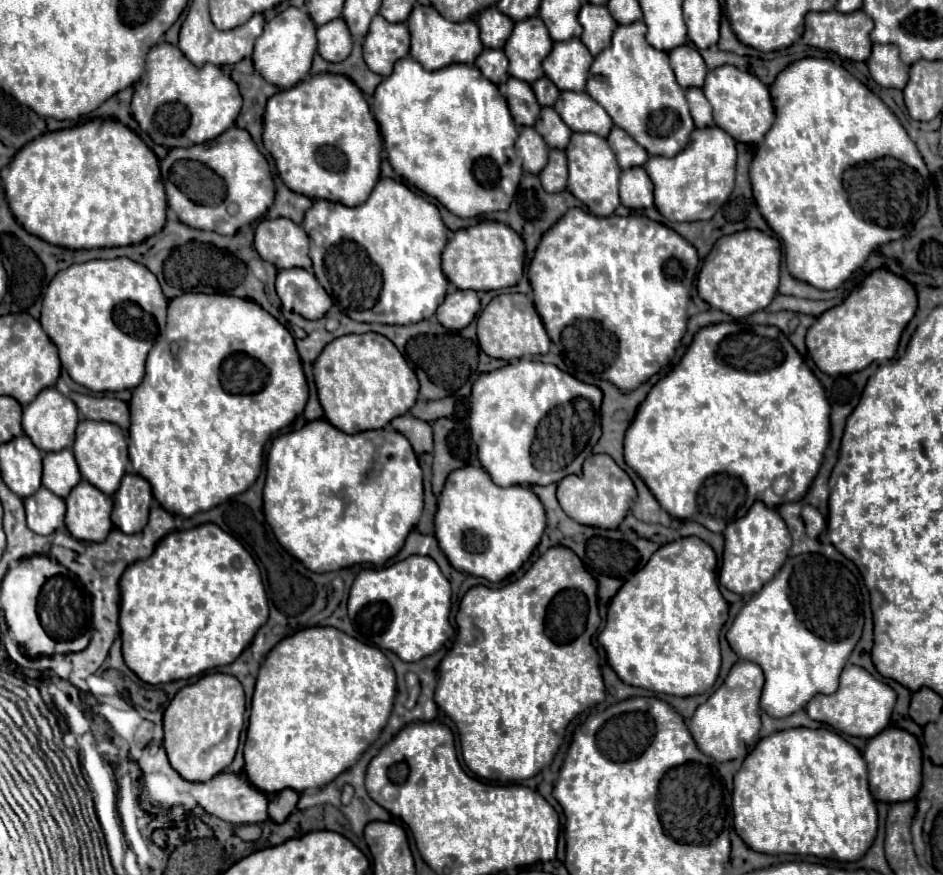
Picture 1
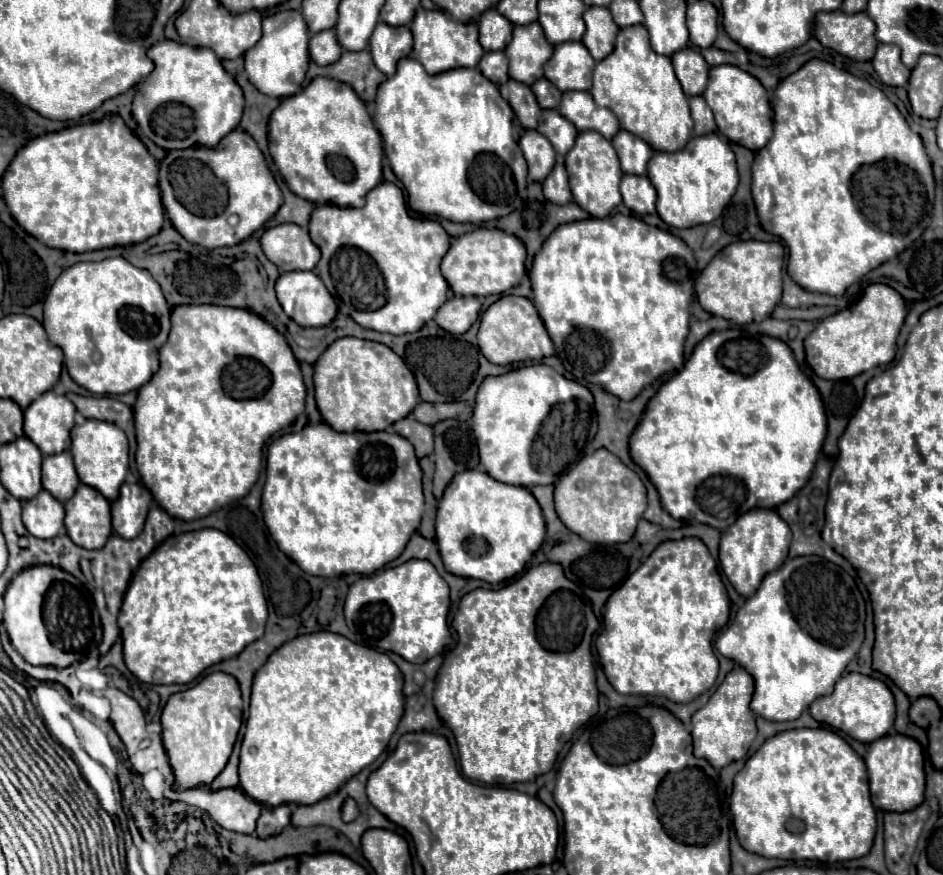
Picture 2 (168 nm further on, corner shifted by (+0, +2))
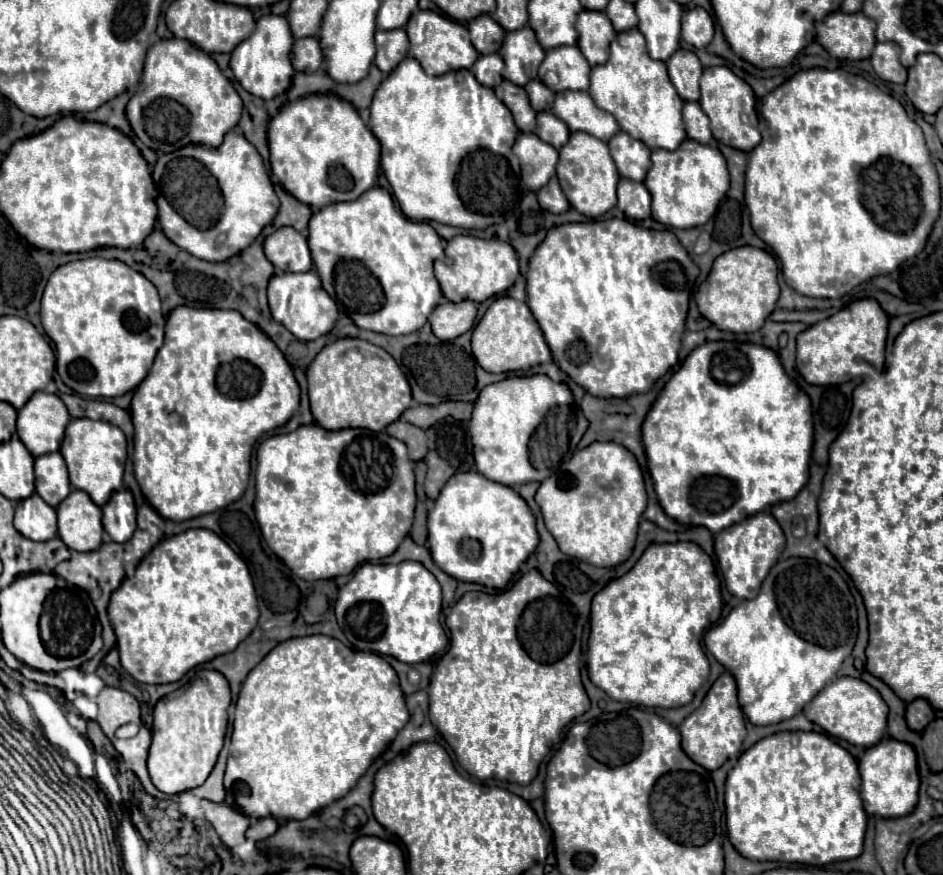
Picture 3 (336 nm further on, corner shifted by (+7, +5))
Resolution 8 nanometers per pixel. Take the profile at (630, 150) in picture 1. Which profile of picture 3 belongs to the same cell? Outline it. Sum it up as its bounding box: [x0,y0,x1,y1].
[609,132,651,182]

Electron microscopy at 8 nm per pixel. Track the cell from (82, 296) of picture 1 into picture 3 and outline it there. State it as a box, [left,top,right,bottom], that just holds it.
[41,258,165,398]

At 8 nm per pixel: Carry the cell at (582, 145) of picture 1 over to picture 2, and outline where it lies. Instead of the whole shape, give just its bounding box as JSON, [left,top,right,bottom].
[566,131,622,219]

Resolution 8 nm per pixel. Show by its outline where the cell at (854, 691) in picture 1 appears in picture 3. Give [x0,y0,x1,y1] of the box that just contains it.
[805,676,887,746]

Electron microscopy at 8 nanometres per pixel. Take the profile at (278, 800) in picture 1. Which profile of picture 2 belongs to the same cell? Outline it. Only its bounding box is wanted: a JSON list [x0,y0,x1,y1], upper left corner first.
[256,807,290,837]

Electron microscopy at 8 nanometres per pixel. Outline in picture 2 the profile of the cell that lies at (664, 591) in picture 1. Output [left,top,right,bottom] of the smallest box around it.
[596,539,730,703]

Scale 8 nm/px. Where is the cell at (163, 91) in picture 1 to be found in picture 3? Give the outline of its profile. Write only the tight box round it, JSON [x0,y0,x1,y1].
[127,40,243,152]

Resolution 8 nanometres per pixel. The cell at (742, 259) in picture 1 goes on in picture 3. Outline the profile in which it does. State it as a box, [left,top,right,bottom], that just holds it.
[695,246,779,332]

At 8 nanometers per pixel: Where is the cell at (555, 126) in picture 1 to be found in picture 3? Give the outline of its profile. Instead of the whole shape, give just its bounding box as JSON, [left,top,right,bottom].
[535,112,569,148]

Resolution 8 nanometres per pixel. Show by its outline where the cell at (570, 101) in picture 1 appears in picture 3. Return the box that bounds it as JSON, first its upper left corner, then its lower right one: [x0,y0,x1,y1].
[551,90,619,142]

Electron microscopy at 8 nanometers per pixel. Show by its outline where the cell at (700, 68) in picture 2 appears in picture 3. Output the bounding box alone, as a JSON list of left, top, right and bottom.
[667,50,703,102]

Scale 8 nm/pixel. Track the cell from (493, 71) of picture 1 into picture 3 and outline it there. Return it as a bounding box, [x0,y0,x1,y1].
[473,52,503,88]

